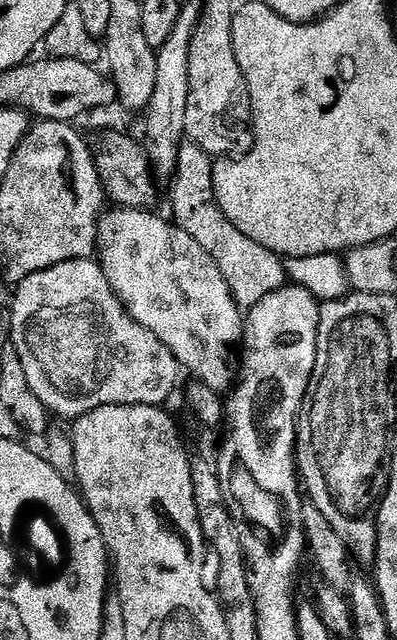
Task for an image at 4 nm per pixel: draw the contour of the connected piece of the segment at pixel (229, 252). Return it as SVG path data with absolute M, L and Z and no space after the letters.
M215 198L210 202L202 202L202 206L194 206L194 214L190 214L186 206L178 206L178 214L182 214L178 222L186 222L184 232L190 230L188 236L196 244L200 244L200 248L204 248L204 252L211 260L218 258L215 262L216 268L222 266L220 273L226 270L226 275L222 278L224 281L230 278L227 282L230 295L238 296L234 302L243 311L250 311L269 293L274 293L284 286L288 276L284 271L283 263L260 244L248 240L247 236L231 225L230 221L225 218L224 212L218 207Z

